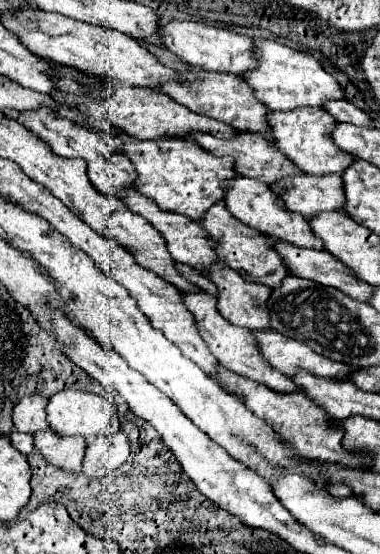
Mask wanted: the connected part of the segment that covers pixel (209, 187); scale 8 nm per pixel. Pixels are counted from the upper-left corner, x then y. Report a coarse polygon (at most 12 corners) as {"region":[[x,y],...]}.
{"region":[[125,134],[137,192],[201,222],[237,178],[195,140]]}

